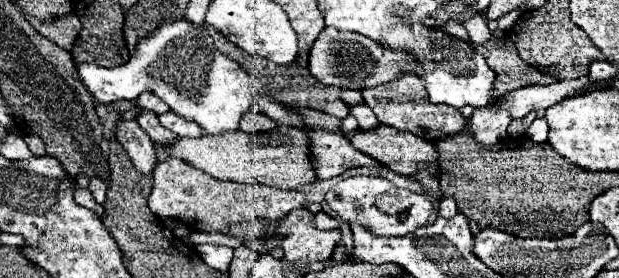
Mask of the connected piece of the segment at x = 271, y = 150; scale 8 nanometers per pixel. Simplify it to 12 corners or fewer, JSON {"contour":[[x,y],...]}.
{"contour":[[293,126],[155,144],[217,180],[295,190],[319,182]]}

